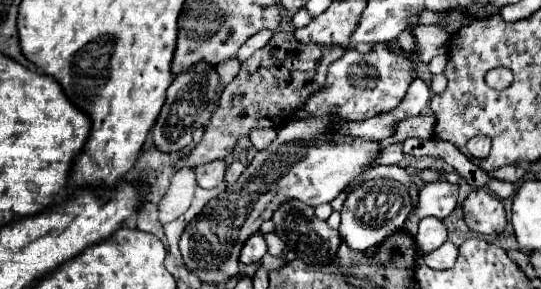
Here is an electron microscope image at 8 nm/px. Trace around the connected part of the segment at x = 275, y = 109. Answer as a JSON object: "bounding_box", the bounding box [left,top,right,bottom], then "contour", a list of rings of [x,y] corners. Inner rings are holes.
{"bounding_box":[174,31,346,169],"contour":[[[276,31],[274,37],[258,49],[250,59],[246,59],[240,67],[240,73],[234,81],[224,89],[220,97],[218,109],[212,113],[210,123],[204,129],[202,141],[178,163],[174,169],[198,167],[216,159],[228,159],[236,141],[244,135],[250,135],[252,129],[258,127],[274,127],[280,129],[288,117],[306,103],[310,95],[314,95],[326,79],[326,69],[332,61],[345,54],[346,50],[337,44],[320,47],[317,44],[302,44],[294,39],[288,31]]]}

